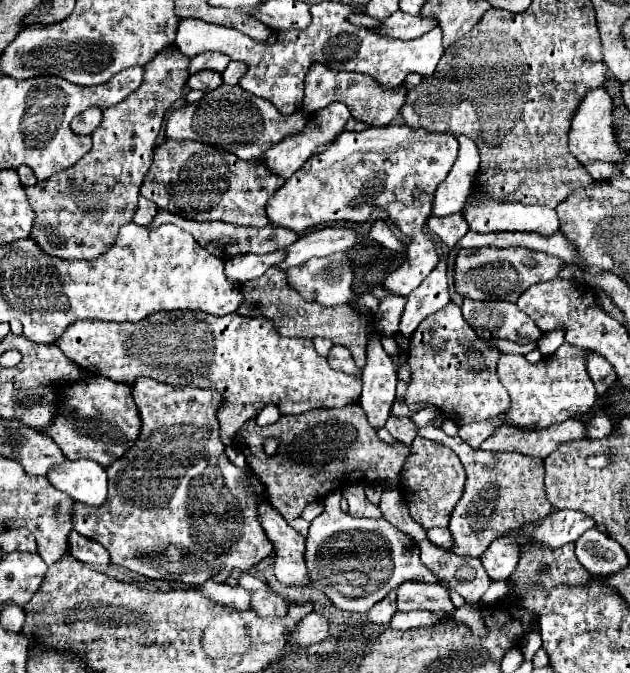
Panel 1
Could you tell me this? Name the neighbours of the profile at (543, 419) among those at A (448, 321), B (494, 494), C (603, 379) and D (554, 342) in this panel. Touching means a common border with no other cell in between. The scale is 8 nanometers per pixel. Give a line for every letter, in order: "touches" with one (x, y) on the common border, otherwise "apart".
A: touches (507, 392)
B: touches (467, 443)
C: touches (589, 375)
D: touches (554, 352)

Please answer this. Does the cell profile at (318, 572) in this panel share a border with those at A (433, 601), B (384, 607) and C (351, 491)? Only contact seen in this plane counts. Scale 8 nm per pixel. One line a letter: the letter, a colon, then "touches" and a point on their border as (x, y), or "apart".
A: touches (416, 580)
B: touches (381, 599)
C: touches (363, 516)

